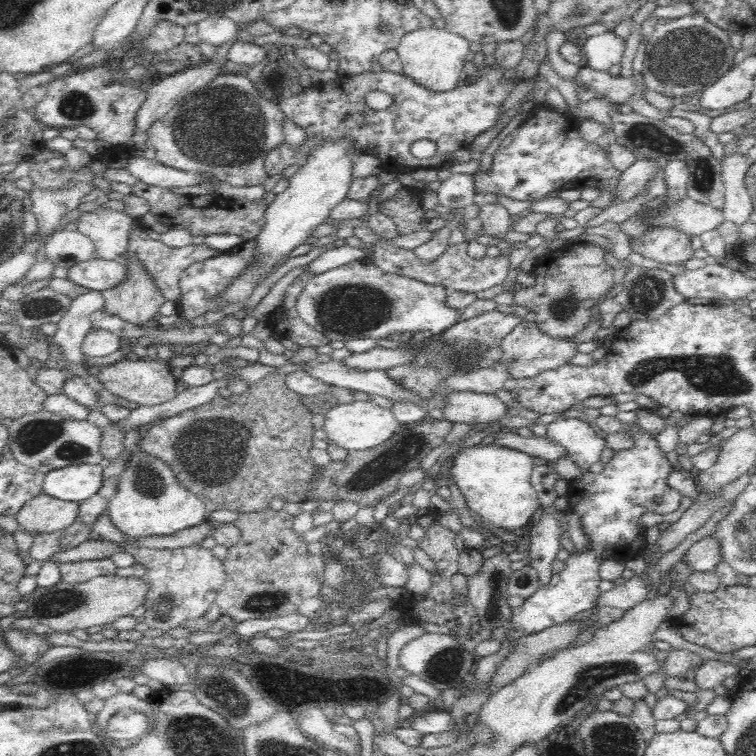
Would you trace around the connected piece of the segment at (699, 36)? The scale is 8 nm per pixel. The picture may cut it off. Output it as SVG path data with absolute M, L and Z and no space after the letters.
M694 11L682 18L659 20L649 36L640 76L644 77L648 89L670 98L693 95L726 75L734 66L735 54L728 32L710 22L706 15Z

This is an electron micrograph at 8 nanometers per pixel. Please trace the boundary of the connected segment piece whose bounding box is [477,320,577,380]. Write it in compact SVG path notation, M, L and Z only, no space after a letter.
M521 320L504 340L498 348L488 349L477 360L477 366L484 367L488 364L494 364L498 360L505 360L509 366L511 377L520 380L533 377L545 370L552 370L568 364L570 358L576 354L577 345L572 339L556 340L546 334L536 326L535 322Z

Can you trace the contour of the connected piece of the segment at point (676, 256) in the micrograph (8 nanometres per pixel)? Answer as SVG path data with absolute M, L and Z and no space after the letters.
M668 227L648 229L637 241L631 243L633 252L638 252L658 264L670 264L670 266L684 265L685 262L694 258L696 248L692 246L691 238L682 234L682 232L668 229Z

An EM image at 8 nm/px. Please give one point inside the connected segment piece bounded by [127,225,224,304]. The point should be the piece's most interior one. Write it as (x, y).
(166, 264)

